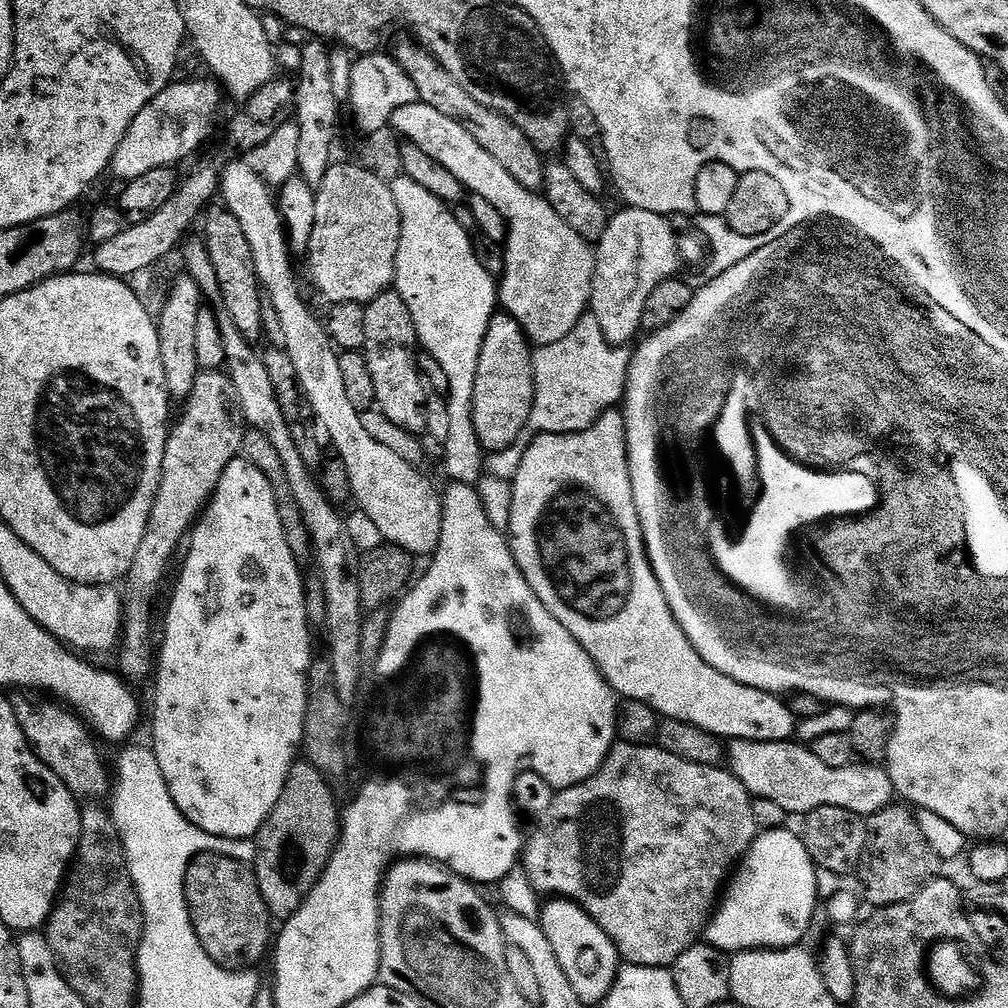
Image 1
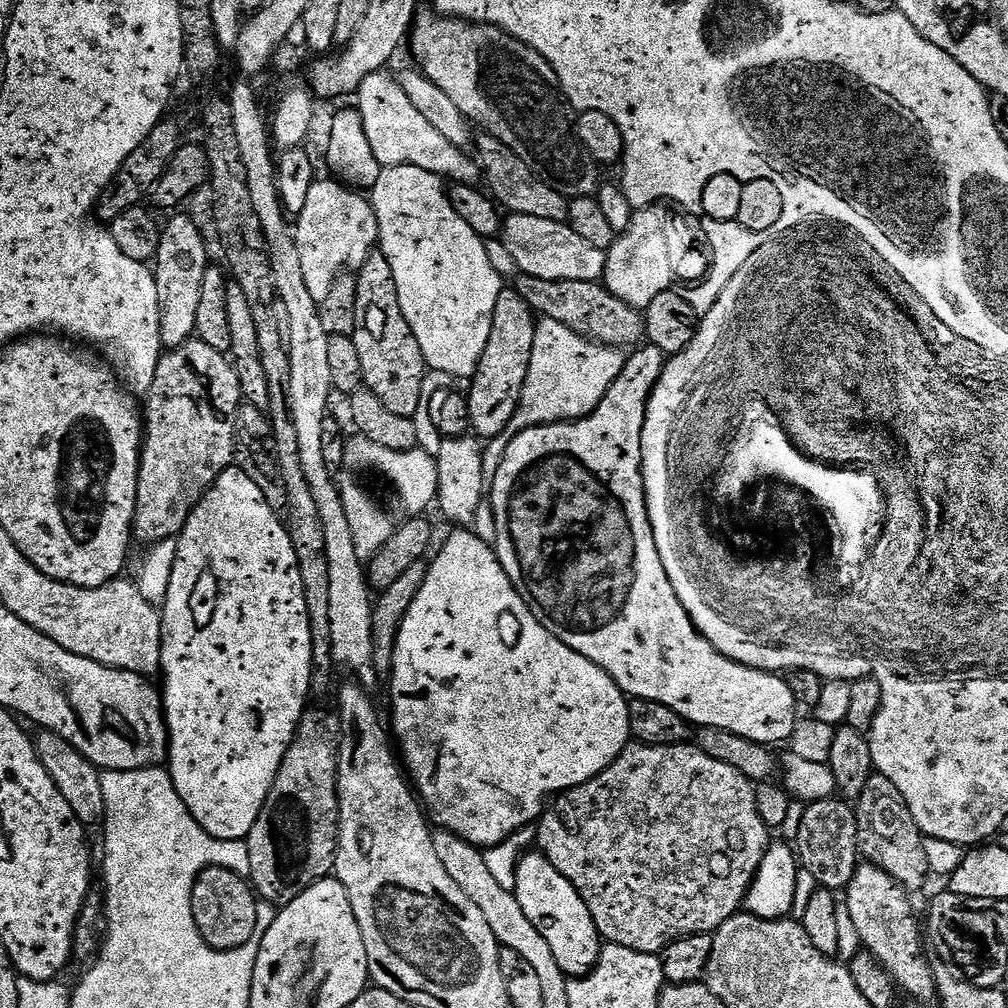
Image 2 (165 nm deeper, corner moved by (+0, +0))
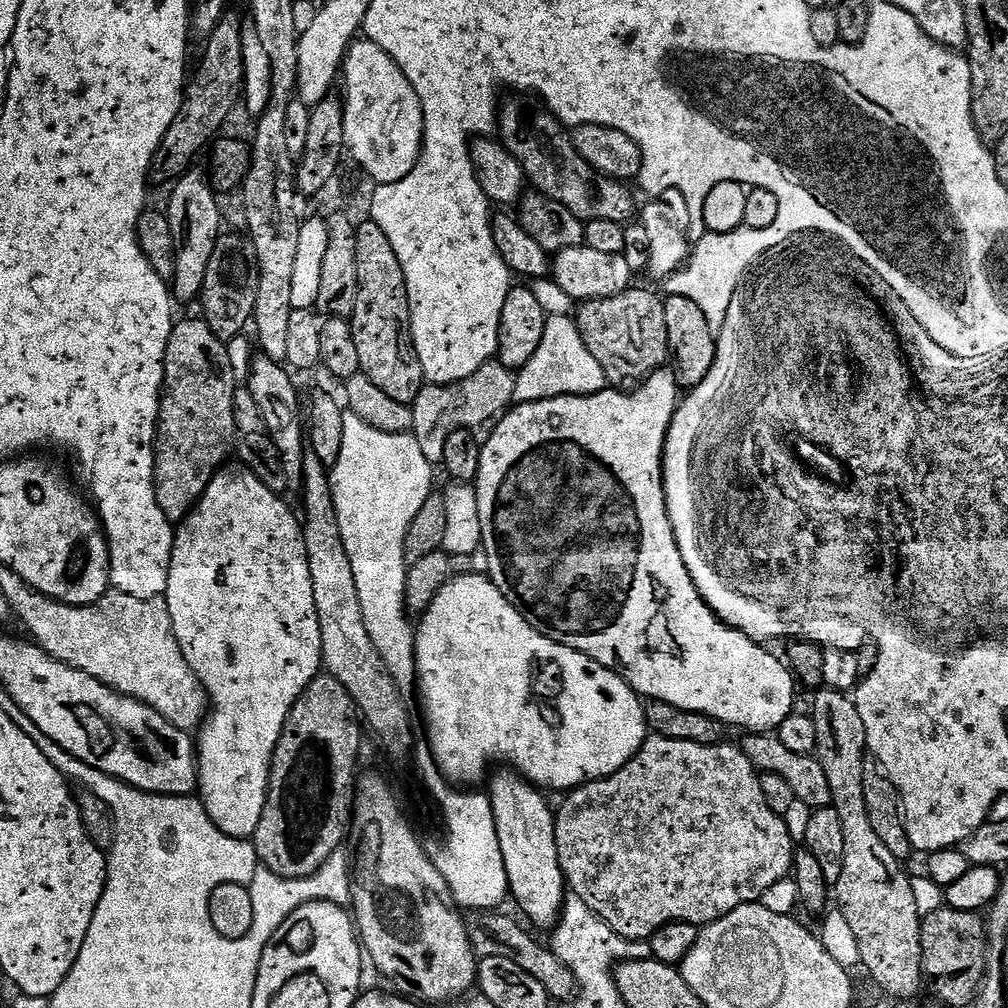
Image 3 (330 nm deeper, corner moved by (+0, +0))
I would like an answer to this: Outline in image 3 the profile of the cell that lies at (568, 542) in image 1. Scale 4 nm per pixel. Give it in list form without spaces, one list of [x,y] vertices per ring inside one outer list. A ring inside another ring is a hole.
[[[668,366],[659,368],[633,388],[636,389],[632,393],[605,390],[589,396],[559,396],[529,404],[516,404],[495,421],[496,429],[489,434],[488,441],[483,441],[482,462],[474,481],[478,518],[482,518],[482,547],[488,559],[487,575],[516,607],[518,614],[522,614],[530,626],[534,626],[534,630],[546,634],[546,638],[562,646],[570,646],[570,650],[578,650],[594,658],[594,662],[621,676],[641,697],[670,702],[670,706],[694,710],[698,714],[721,720],[725,726],[732,727],[733,724],[736,728],[748,728],[744,730],[752,734],[775,733],[797,707],[798,684],[789,665],[780,656],[778,658],[774,653],[767,652],[763,643],[751,640],[746,634],[724,624],[710,610],[710,606],[706,606],[690,578],[690,570],[686,570],[686,562],[682,562],[682,554],[670,526],[664,493],[664,443],[676,419],[676,405],[682,396],[682,389],[676,383],[676,373]]]

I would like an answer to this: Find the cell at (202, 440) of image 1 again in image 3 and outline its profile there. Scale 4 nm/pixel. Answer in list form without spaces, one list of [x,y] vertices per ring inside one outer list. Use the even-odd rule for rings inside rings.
[[[203,318],[173,323],[164,359],[160,420],[156,423],[156,497],[162,514],[173,522],[192,513],[236,446],[234,398],[238,381],[228,348]]]

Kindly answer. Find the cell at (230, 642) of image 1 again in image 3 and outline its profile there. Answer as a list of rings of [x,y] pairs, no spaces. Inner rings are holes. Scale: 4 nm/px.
[[[221,470],[206,486],[202,498],[185,520],[179,521],[175,529],[176,537],[170,558],[170,578],[166,599],[170,610],[170,622],[174,626],[174,638],[186,658],[186,662],[194,670],[198,682],[204,687],[210,701],[210,711],[198,729],[196,744],[196,782],[198,799],[204,805],[206,814],[222,830],[222,834],[230,834],[239,840],[255,837],[258,822],[262,822],[262,810],[268,797],[268,779],[272,769],[274,750],[278,746],[278,738],[282,738],[282,730],[286,726],[286,718],[290,710],[298,702],[298,698],[310,686],[315,676],[321,675],[322,661],[322,630],[318,626],[318,610],[314,606],[314,582],[310,582],[310,562],[306,558],[306,542],[301,521],[288,509],[288,504],[277,493],[272,492],[247,470],[228,472]]]

